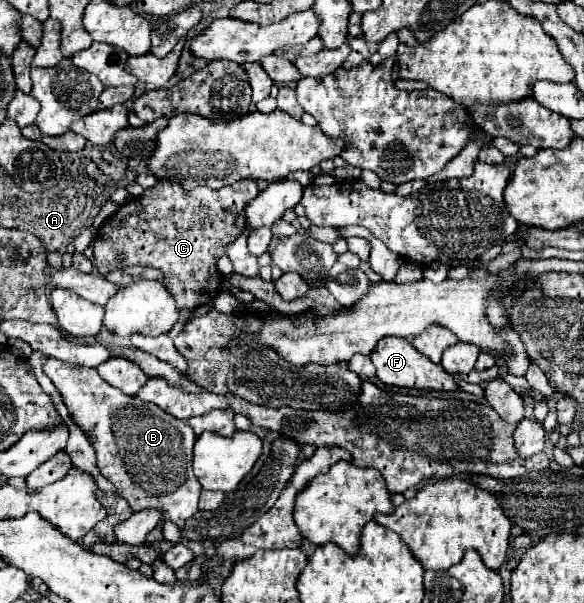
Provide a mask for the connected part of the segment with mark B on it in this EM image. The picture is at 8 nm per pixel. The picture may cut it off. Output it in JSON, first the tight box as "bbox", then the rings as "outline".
{"bbox":[44,358,200,542],"outline":[[[48,358],[44,372],[64,398],[70,416],[84,434],[92,440],[96,452],[96,466],[108,478],[118,494],[128,500],[130,508],[144,510],[156,508],[162,512],[158,526],[146,536],[146,542],[160,542],[164,522],[174,522],[180,530],[198,512],[200,482],[192,472],[192,448],[196,434],[186,420],[178,420],[150,402],[130,398],[100,378],[96,368],[70,366]]]}

